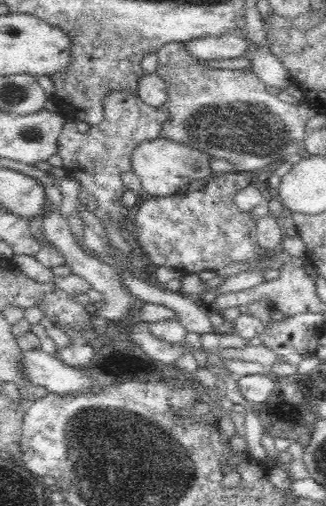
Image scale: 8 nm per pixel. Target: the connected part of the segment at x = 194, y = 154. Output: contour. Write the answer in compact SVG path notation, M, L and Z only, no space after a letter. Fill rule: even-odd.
M162 137L142 142L134 149L131 165L133 173L140 179L142 197L168 197L185 191L192 182L210 176L210 155L185 143L173 142Z

